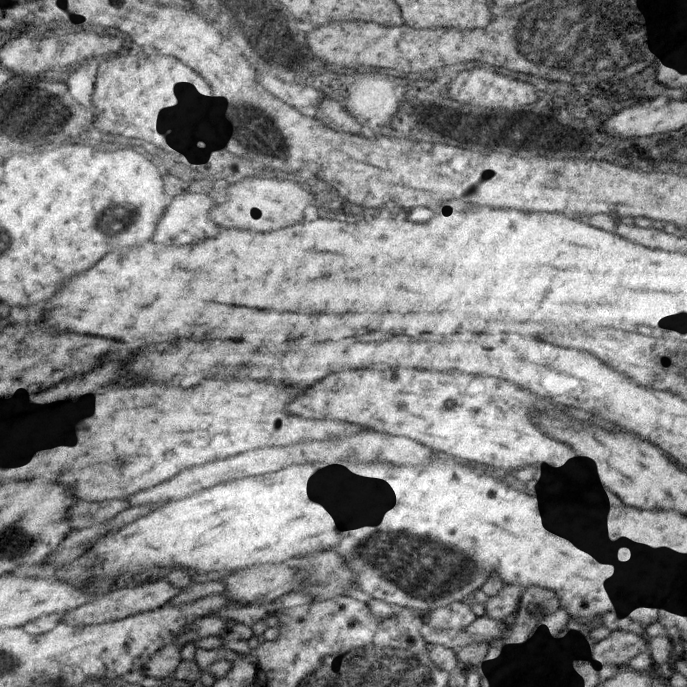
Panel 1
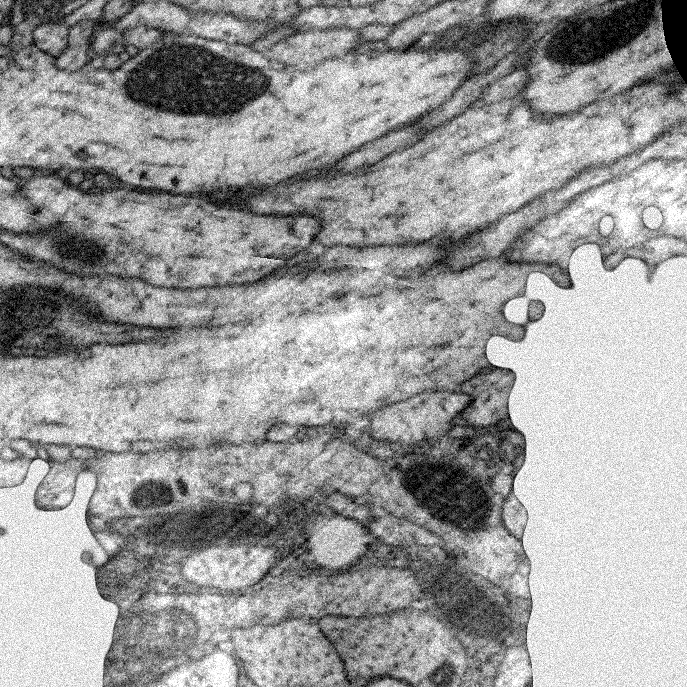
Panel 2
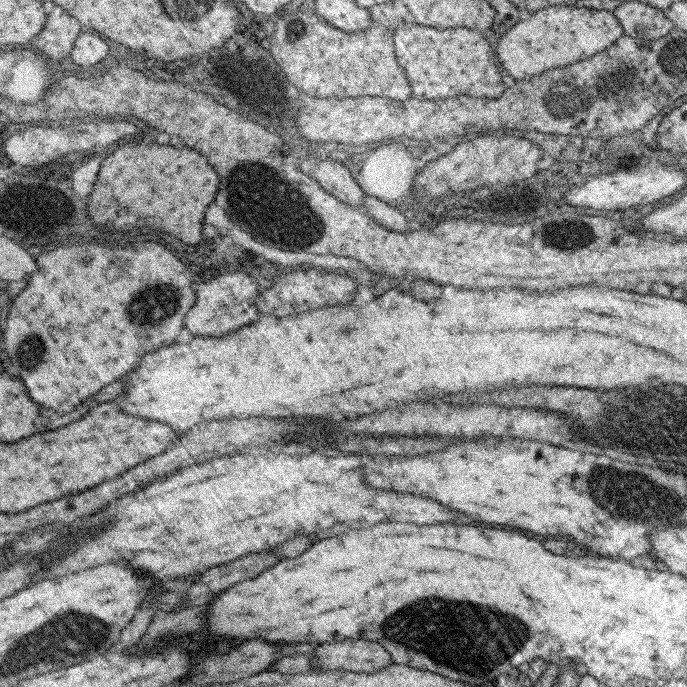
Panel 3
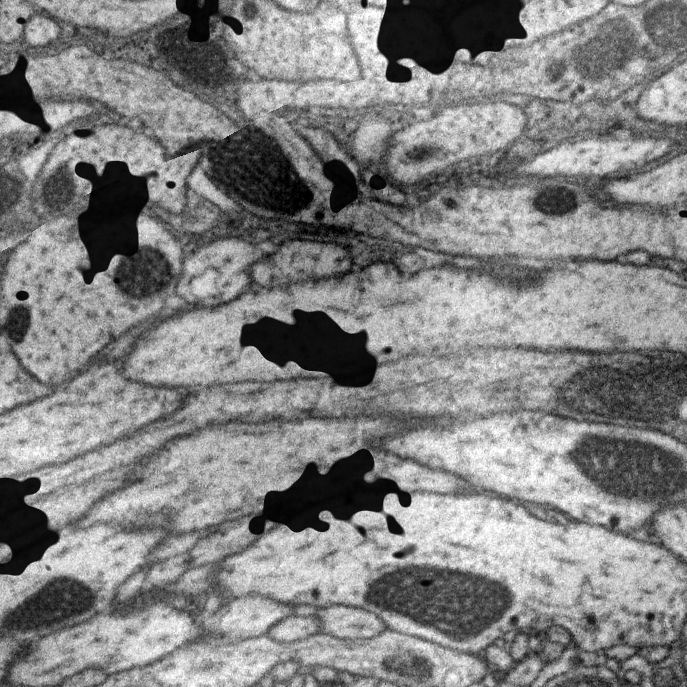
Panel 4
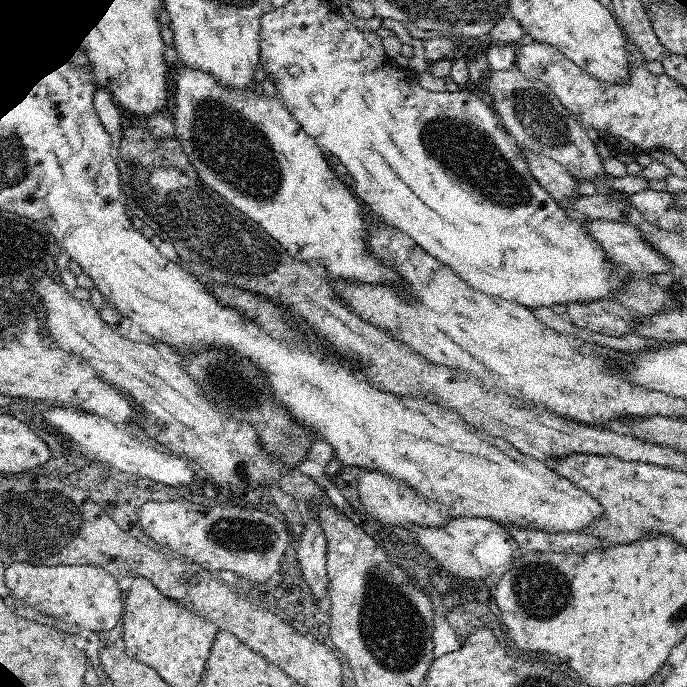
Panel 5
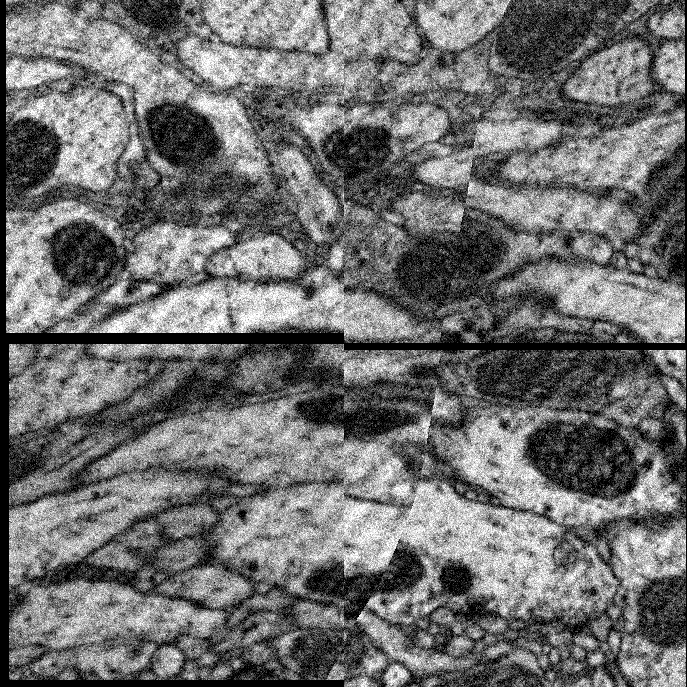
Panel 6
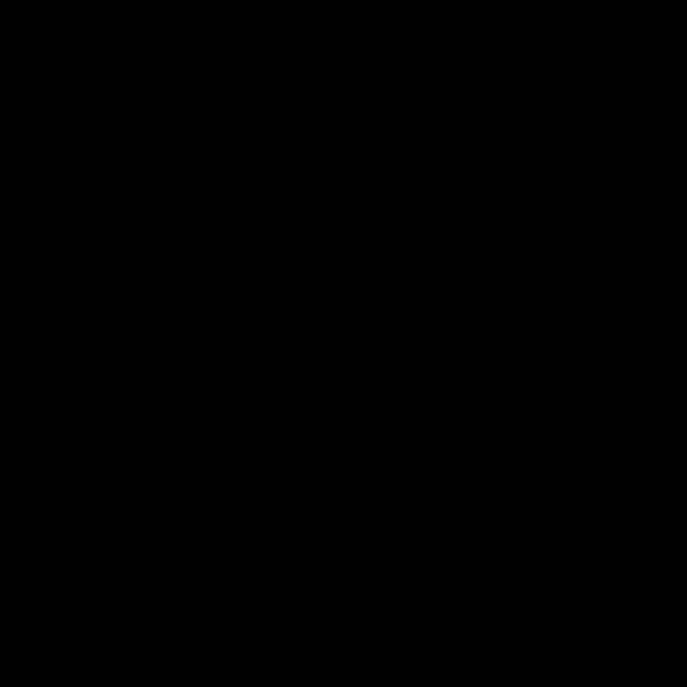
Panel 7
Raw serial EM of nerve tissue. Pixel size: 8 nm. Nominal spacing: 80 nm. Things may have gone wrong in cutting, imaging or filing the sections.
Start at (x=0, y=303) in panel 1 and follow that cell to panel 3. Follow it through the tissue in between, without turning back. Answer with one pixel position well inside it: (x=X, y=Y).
(x=10, y=413)

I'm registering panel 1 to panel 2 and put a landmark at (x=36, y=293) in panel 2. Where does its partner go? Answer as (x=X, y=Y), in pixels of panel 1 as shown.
(x=629, y=389)

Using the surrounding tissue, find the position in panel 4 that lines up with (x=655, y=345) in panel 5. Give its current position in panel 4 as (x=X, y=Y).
(x=185, y=541)

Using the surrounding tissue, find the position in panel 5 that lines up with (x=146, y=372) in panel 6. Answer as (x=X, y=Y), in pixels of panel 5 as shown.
(x=549, y=459)

